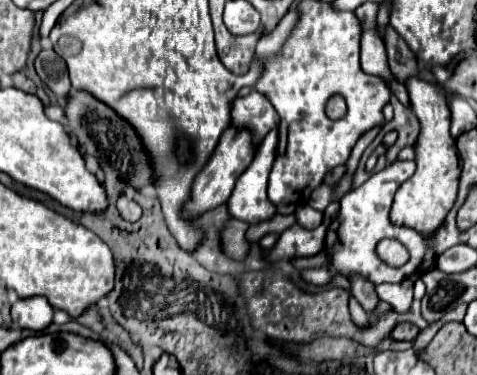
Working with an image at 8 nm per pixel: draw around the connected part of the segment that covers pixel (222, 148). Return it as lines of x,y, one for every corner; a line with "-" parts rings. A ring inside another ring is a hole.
228,127
222,133
214,153
210,155
210,159
202,167
202,171
198,171
198,175
196,175
194,183
192,183
192,203
188,203
188,215
204,215
206,211
216,209
218,205
228,201
236,179
246,171
246,167
254,159
254,151
252,149
254,149
254,145
252,145
250,131
246,131
246,129
238,131
238,129

